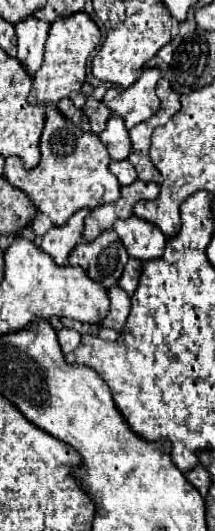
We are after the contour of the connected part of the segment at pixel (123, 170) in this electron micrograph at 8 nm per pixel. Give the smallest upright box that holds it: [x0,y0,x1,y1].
[109,159,137,185]

